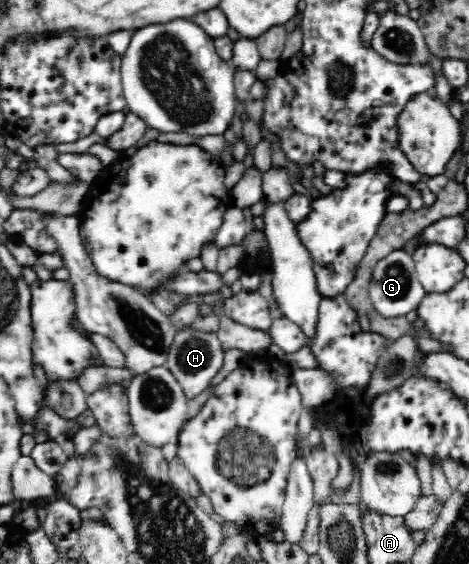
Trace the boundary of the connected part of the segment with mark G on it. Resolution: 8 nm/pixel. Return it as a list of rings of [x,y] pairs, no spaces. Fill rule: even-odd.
[[[403,248],[392,250],[390,254],[386,254],[384,258],[380,258],[372,266],[368,296],[376,312],[380,313],[383,317],[390,319],[402,317],[410,311],[416,310],[425,294],[426,291],[417,277],[412,255]]]

